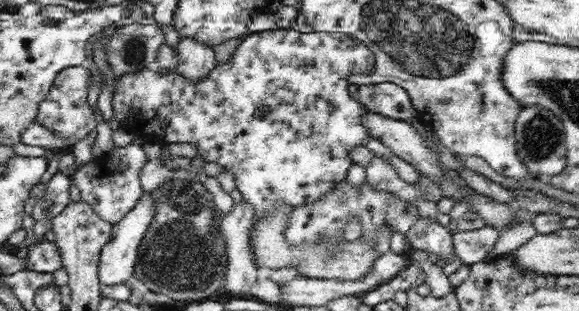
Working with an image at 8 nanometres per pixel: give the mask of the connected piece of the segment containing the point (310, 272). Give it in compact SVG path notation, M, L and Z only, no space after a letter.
M276 200L270 205L270 210L264 208L261 214L256 216L253 226L249 229L248 248L252 253L252 263L260 275L292 270L296 276L334 280L338 283L363 283L371 275L376 259L379 259L376 243L365 237L346 241L344 230L338 230L338 235L320 233L314 238L296 244L287 237L294 211L295 207L286 200Z

